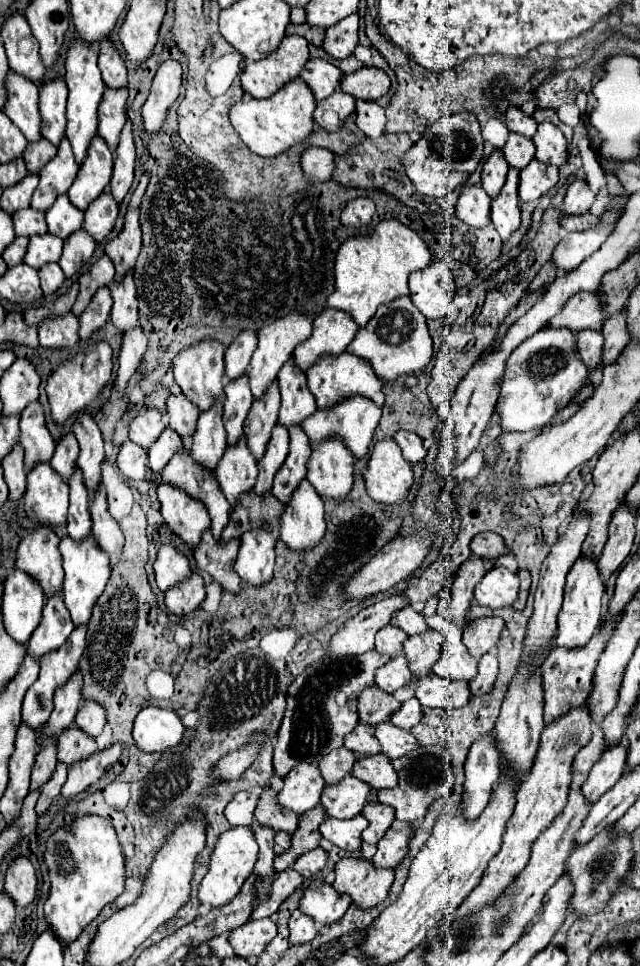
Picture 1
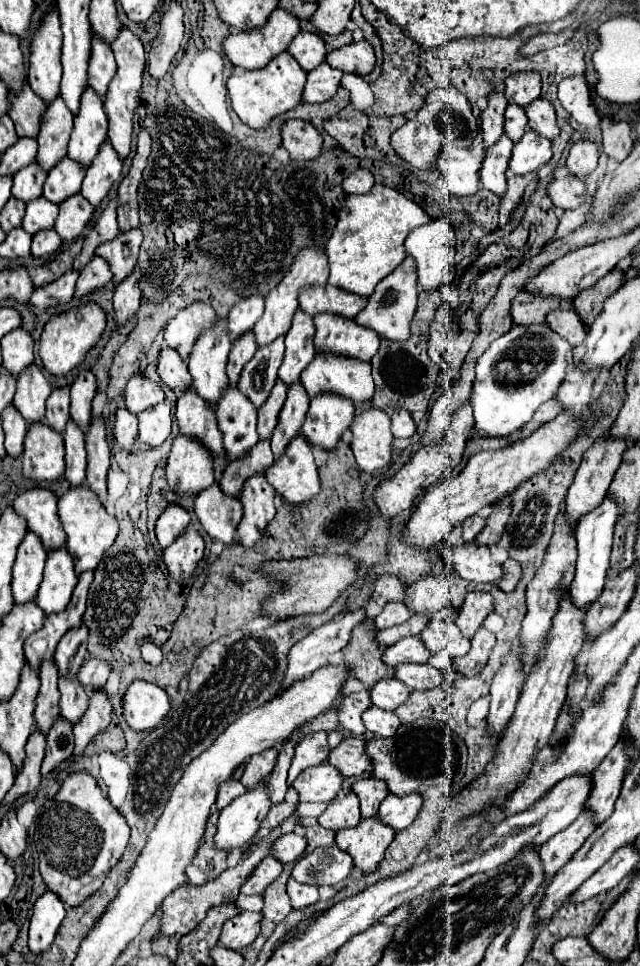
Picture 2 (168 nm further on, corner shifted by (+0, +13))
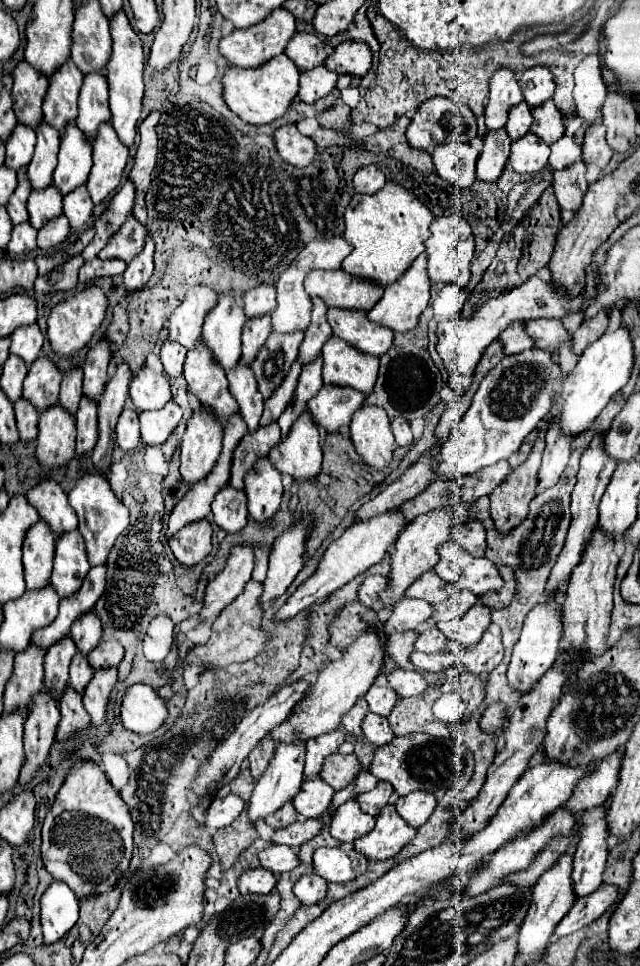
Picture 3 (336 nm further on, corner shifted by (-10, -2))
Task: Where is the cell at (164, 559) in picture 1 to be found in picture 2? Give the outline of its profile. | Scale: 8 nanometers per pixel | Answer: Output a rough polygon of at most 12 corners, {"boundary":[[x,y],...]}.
{"boundary":[[171,503],[155,523],[161,549],[189,525],[189,511]]}

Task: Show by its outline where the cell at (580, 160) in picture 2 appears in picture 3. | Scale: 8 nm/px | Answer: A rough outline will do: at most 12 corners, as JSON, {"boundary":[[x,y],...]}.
{"boundary":[[589,126],[581,160],[605,168],[613,150],[605,126]]}

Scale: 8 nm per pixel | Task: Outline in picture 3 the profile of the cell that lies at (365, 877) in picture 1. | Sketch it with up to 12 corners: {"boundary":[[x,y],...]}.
{"boundary":[[393,804],[377,826],[355,840],[355,850],[373,862],[397,856],[415,828]]}

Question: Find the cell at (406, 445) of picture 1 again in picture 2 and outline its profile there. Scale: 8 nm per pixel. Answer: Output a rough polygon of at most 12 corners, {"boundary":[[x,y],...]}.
{"boundary":[[405,409],[391,415],[395,437],[411,437],[415,423]]}

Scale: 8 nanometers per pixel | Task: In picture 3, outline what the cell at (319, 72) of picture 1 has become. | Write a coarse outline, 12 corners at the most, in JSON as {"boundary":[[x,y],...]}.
{"boundary":[[315,34],[293,36],[285,54],[299,70],[323,66],[323,40]]}

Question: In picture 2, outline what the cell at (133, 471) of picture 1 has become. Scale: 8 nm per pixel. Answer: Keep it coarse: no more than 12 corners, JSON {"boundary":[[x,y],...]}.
{"boundary":[[125,407],[115,413],[117,443],[131,451],[137,437],[137,417]]}

